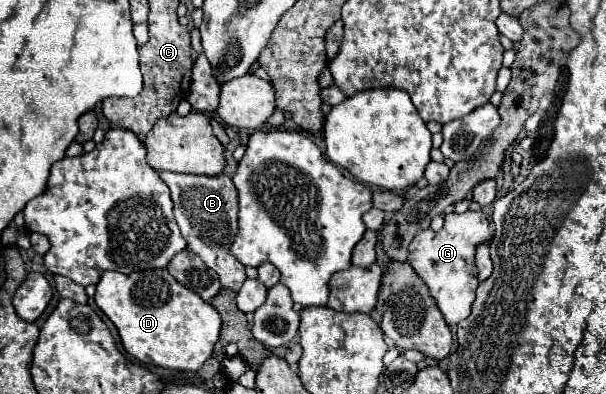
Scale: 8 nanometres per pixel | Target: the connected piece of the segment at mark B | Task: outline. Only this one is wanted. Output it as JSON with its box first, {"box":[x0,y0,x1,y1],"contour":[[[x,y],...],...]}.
{"box":[160,171,246,291],"contour":[[[160,171],[160,177],[170,189],[174,201],[174,217],[182,231],[182,237],[188,243],[188,249],[202,257],[202,261],[214,269],[220,277],[222,287],[232,291],[240,291],[246,281],[244,265],[230,255],[230,243],[234,243],[234,235],[238,231],[238,191],[234,191],[234,183],[228,175],[208,177],[208,175],[186,175]]]}

